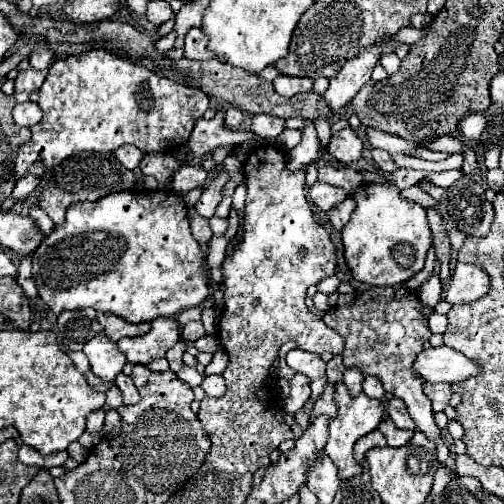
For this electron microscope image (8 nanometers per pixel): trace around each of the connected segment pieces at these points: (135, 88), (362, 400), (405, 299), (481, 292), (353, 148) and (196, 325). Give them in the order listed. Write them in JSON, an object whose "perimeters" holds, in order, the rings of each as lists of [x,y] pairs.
{"perimeters":[[[[91,49],[83,55],[69,55],[57,59],[49,67],[49,73],[39,89],[39,107],[43,111],[43,119],[31,127],[31,139],[17,149],[13,167],[15,181],[25,177],[31,165],[37,161],[43,161],[43,169],[49,171],[75,151],[113,153],[117,147],[129,143],[145,153],[151,151],[173,153],[187,143],[195,121],[201,119],[209,107],[209,97],[197,87],[177,85],[177,81],[169,81],[143,65],[121,61],[117,57],[111,57],[111,53],[103,49]]],[[[337,383],[335,403],[337,403],[339,411],[337,411],[337,417],[331,419],[331,423],[329,423],[329,439],[327,439],[327,445],[325,445],[325,453],[329,455],[329,459],[339,469],[339,477],[343,481],[347,481],[355,475],[361,475],[361,465],[357,465],[355,459],[353,459],[353,445],[359,437],[377,429],[377,425],[383,419],[383,405],[381,405],[381,401],[365,397],[365,393],[359,393],[355,399],[351,399],[343,383]]],[[[403,285],[397,287],[369,287],[353,305],[333,307],[323,315],[327,327],[345,337],[343,365],[359,369],[365,375],[375,375],[381,379],[383,389],[405,401],[417,429],[425,433],[429,441],[441,439],[441,429],[435,423],[431,401],[423,393],[423,379],[413,371],[417,355],[431,337],[427,317],[419,311],[417,293],[407,291]]],[[[457,263],[455,273],[449,281],[449,289],[445,291],[445,301],[451,305],[469,303],[469,301],[485,297],[489,289],[491,289],[491,279],[481,267]]],[[[347,127],[343,131],[337,131],[331,135],[331,141],[327,145],[327,151],[341,163],[355,163],[361,159],[363,155],[363,141],[359,139],[359,135]]],[[[189,321],[187,325],[183,325],[181,335],[183,335],[183,339],[185,339],[185,341],[197,341],[199,337],[203,337],[203,335],[205,335],[203,323],[201,323],[201,321]]]]}

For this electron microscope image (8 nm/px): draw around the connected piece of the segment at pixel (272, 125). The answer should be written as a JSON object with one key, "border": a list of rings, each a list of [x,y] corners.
{"border":[[[253,115],[251,119],[251,131],[265,137],[265,139],[273,139],[283,131],[285,119],[281,117],[273,117],[273,115]]]}

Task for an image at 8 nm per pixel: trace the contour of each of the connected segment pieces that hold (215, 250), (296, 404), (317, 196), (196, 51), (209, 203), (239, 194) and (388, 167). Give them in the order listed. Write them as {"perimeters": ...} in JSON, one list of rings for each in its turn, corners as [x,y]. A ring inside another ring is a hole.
{"perimeters":[[[[225,235],[221,237],[211,237],[209,241],[209,267],[211,267],[211,279],[215,283],[223,281],[223,273],[221,273],[221,263],[225,257],[225,249],[227,249],[229,239]]],[[[295,373],[293,379],[291,379],[291,393],[289,393],[289,397],[283,401],[285,411],[291,413],[291,415],[295,415],[295,413],[305,405],[309,393],[311,393],[311,389],[309,389],[309,379],[307,379],[305,375]]],[[[317,181],[313,187],[309,187],[309,197],[321,211],[327,213],[331,207],[341,203],[347,197],[347,193],[345,193],[345,189],[331,187],[331,185],[325,185],[325,183]]],[[[191,27],[185,35],[185,57],[187,59],[215,59],[207,47],[209,37],[205,35],[203,27]]],[[[219,171],[219,175],[211,183],[207,183],[207,187],[203,189],[201,199],[195,205],[195,209],[197,209],[197,213],[201,217],[205,217],[205,219],[211,219],[213,217],[215,207],[221,201],[221,189],[223,189],[225,183],[227,183],[227,173],[225,171]]],[[[244,182],[239,184],[232,196],[232,205],[237,210],[239,218],[245,221],[246,186]]],[[[373,149],[371,153],[373,153],[373,159],[375,159],[375,163],[377,163],[377,165],[379,165],[383,171],[387,171],[387,173],[393,173],[393,171],[397,171],[397,165],[395,165],[393,157],[391,157],[387,151],[383,151],[383,149]]]]}

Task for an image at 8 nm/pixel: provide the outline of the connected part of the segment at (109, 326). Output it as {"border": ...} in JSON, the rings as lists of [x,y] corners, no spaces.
{"border":[[[99,313],[97,321],[101,323],[101,327],[105,329],[105,335],[111,341],[119,341],[121,337],[139,337],[139,335],[149,333],[149,329],[151,329],[151,323],[135,325],[125,319],[119,319],[117,315],[111,315],[111,313]]]}

